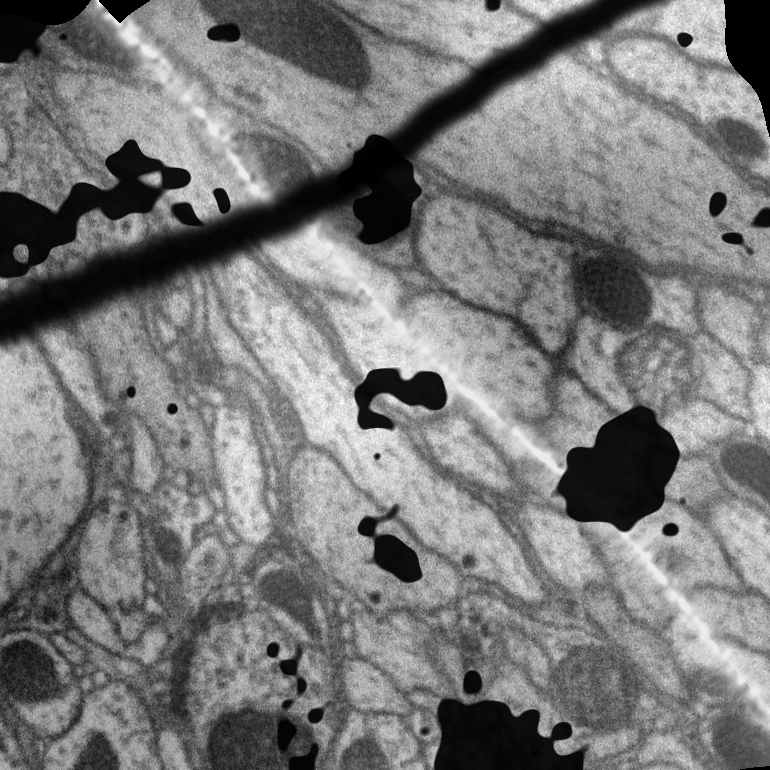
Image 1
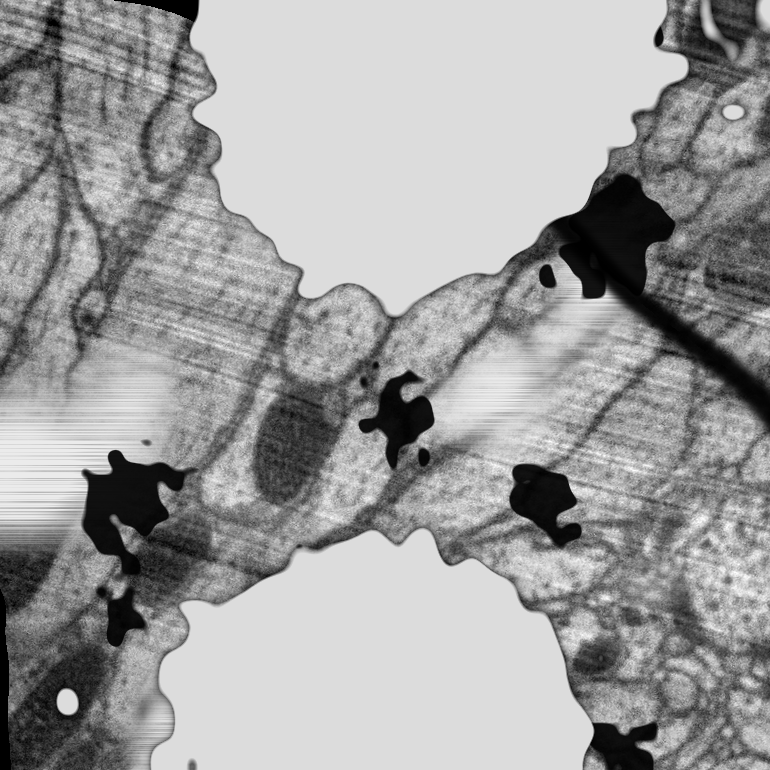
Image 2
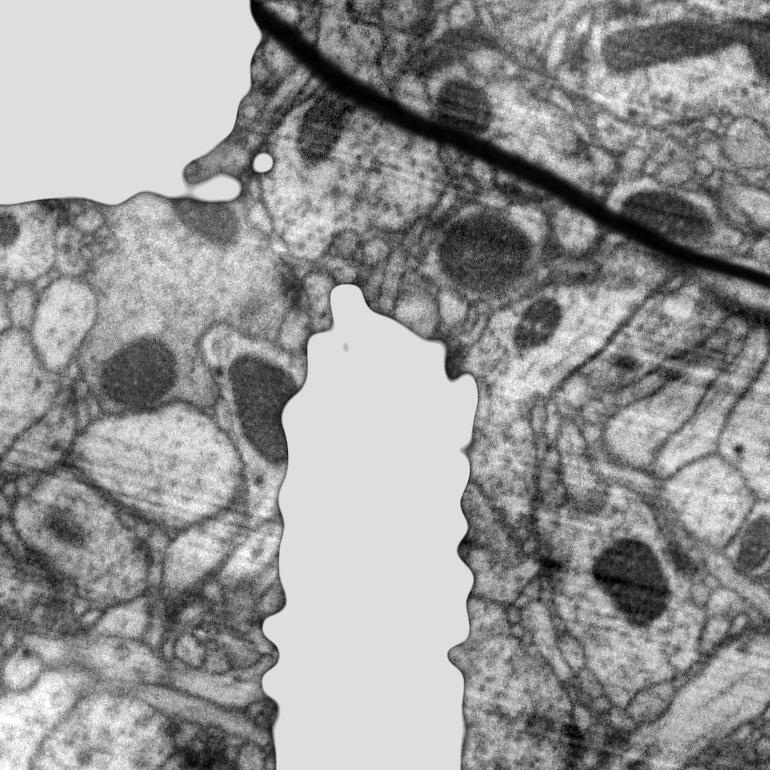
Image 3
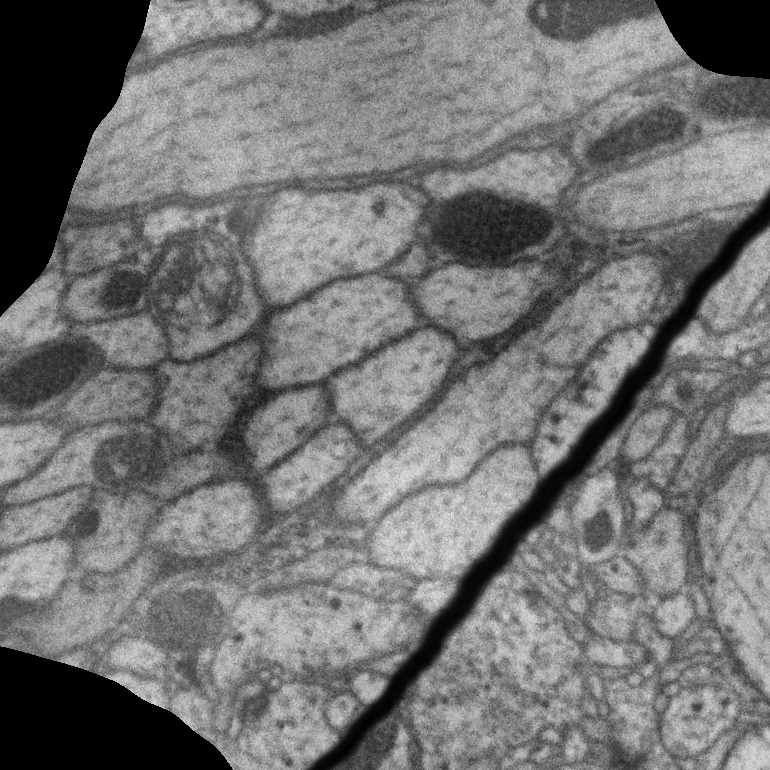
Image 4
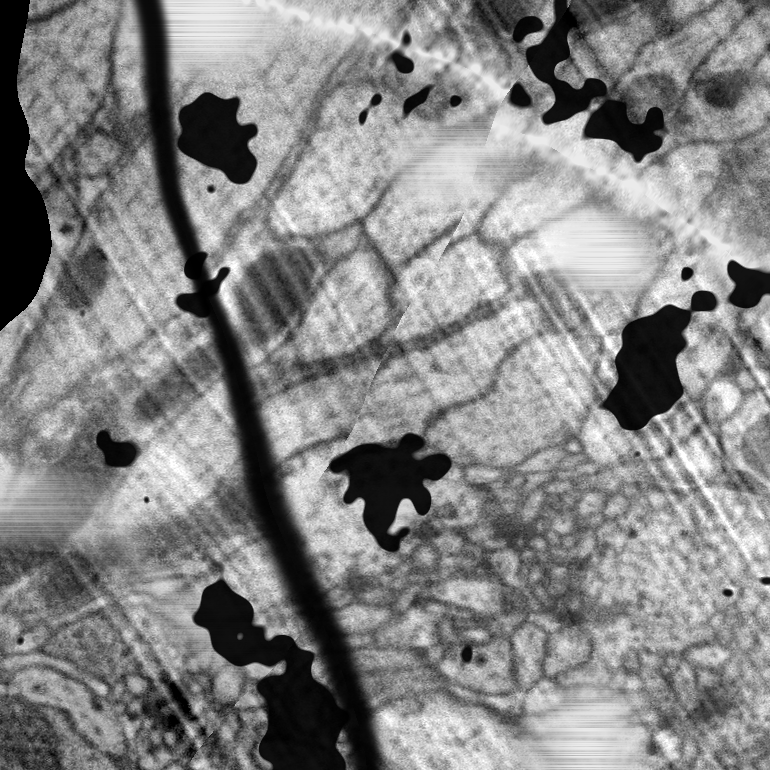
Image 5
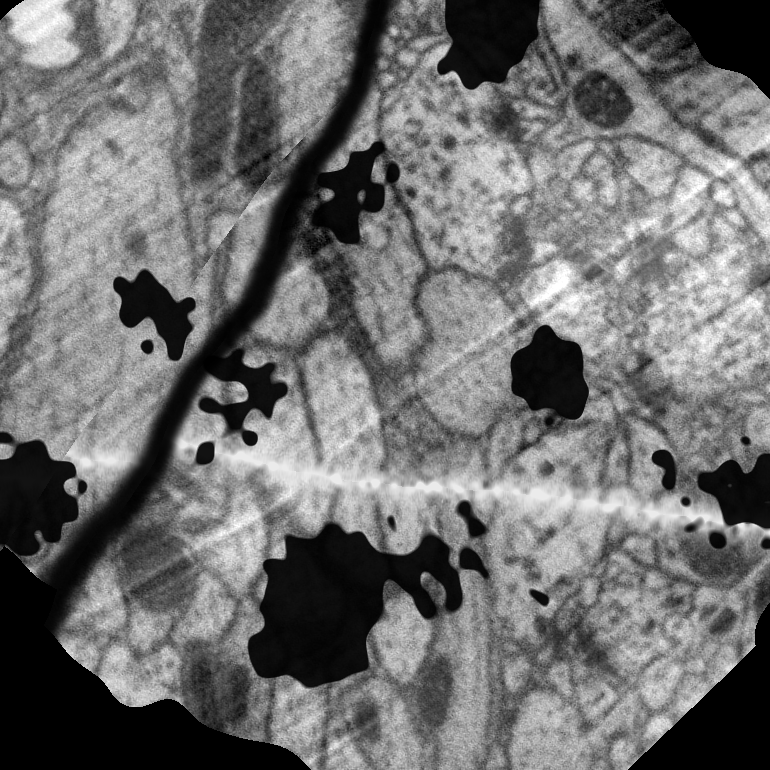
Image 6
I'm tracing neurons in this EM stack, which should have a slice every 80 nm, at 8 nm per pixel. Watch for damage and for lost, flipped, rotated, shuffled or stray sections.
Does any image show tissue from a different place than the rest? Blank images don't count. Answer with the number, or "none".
3

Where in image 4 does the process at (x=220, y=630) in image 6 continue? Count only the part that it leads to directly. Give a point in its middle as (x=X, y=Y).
(x=135, y=339)

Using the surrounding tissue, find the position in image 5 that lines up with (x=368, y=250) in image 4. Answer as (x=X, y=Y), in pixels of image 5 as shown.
(x=338, y=209)

